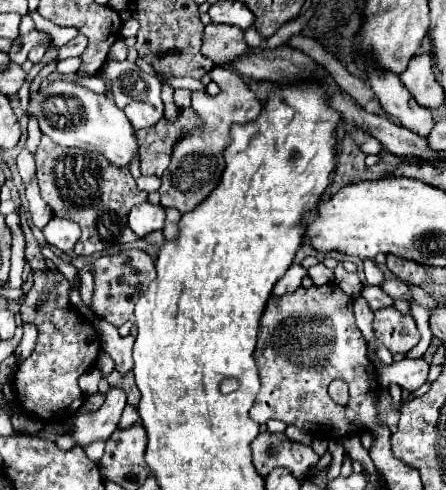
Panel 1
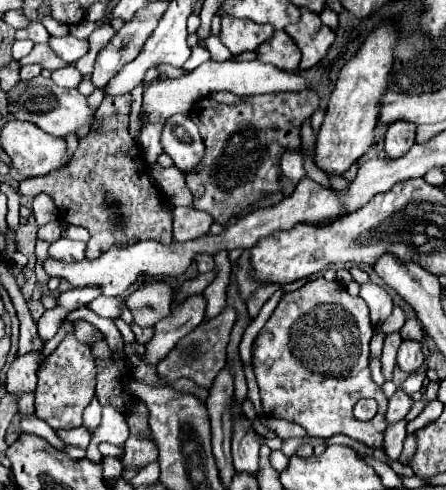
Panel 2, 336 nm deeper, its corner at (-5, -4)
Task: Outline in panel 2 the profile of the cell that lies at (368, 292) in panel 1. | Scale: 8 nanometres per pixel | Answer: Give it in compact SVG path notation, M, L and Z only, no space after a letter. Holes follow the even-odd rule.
M413 317L413 319L407 319L407 321L405 321L405 325L401 327L399 335L401 335L401 339L407 339L407 341L417 341L417 343L421 343L421 341L423 341L421 323L419 323L415 317Z

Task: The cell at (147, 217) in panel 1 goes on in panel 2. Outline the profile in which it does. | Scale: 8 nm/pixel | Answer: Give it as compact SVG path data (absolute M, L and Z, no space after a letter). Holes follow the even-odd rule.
M175 207L173 211L173 237L175 241L191 241L209 231L213 217L193 207Z

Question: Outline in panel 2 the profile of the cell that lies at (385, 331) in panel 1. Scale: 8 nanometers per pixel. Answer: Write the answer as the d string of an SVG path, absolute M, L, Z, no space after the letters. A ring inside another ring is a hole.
M403 341L399 351L397 351L397 365L401 371L405 373L413 373L423 365L425 357L421 353L421 345L419 343L407 343Z

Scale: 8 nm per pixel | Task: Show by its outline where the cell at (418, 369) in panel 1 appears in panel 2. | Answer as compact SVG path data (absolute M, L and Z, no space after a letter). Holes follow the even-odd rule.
M397 389L397 393L389 399L389 407L387 407L387 413L385 413L385 421L389 425L401 421L407 415L407 411L411 409L411 405L413 405L413 399L409 395L405 395L401 389Z

